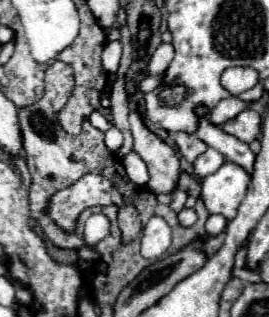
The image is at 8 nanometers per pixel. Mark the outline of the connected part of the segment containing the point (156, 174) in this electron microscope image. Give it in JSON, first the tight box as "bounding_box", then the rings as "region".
{"bounding_box":[130,104,180,194],"region":[[[130,104],[130,124],[134,134],[134,152],[146,162],[150,172],[148,190],[170,194],[176,188],[180,174],[176,152],[144,126],[134,104]]]}

